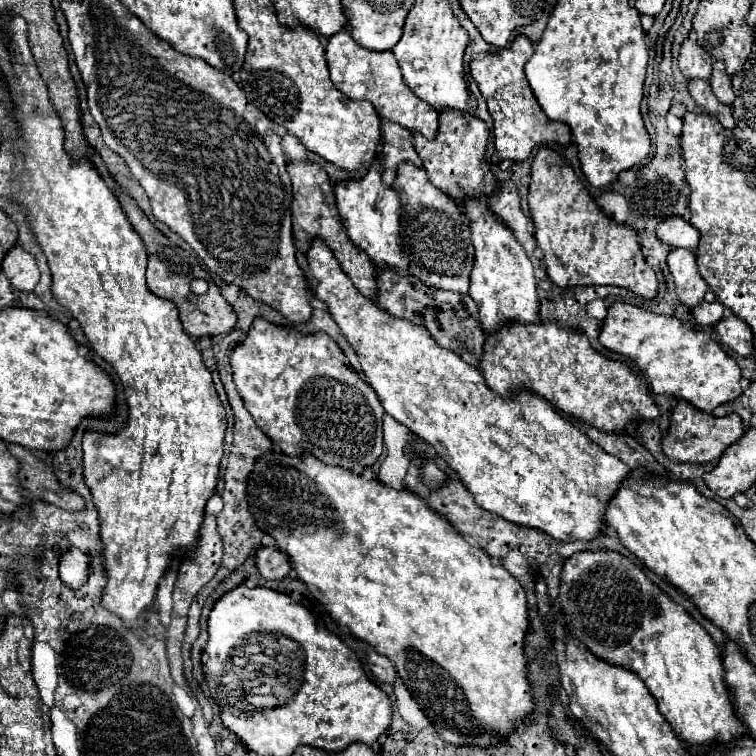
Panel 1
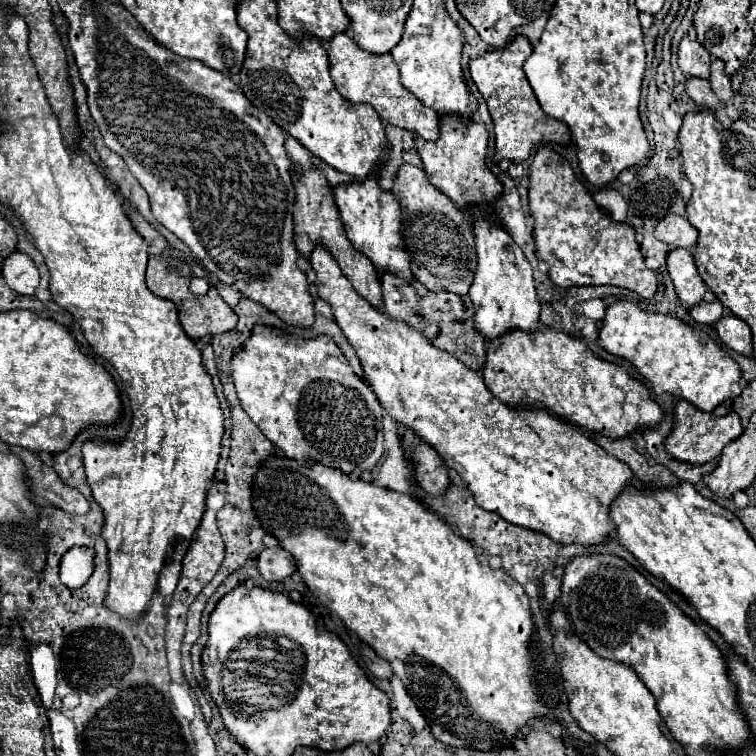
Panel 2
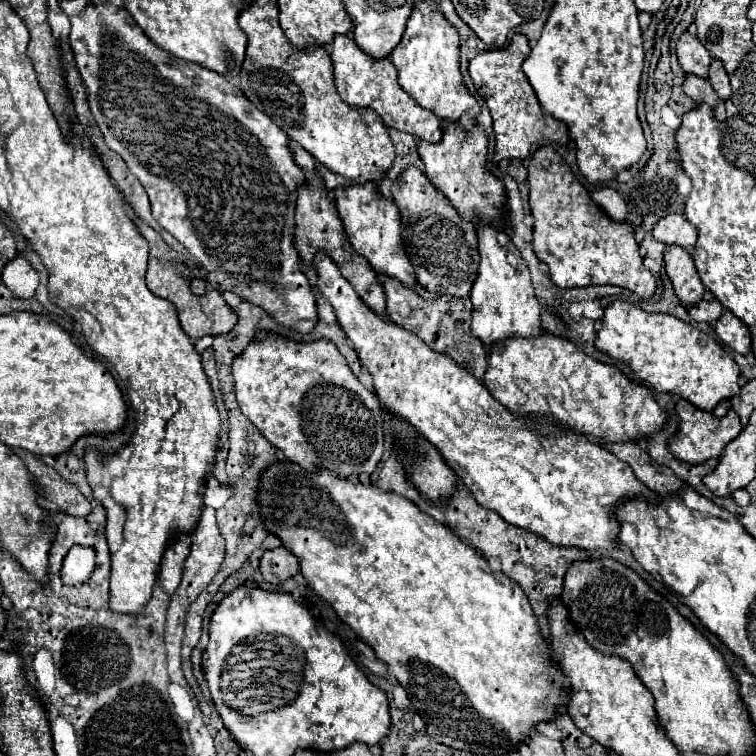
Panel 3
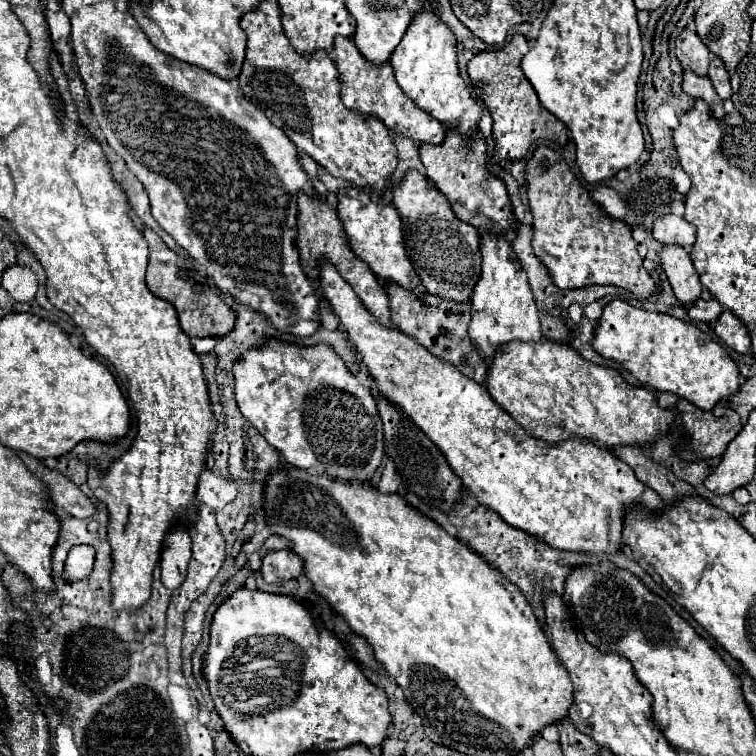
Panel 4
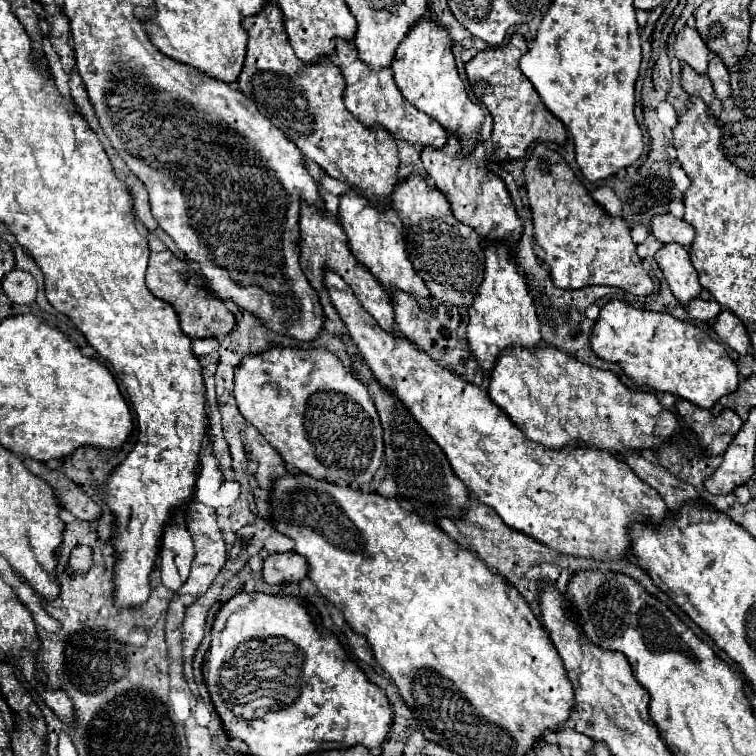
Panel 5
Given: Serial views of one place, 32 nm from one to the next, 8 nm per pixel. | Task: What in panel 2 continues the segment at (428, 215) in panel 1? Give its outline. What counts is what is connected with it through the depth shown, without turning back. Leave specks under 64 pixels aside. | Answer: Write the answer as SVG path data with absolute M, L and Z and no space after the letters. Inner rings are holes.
M404 164L400 168L392 186L392 194L396 196L402 210L402 240L404 250L410 256L414 278L430 292L462 290L458 296L466 296L476 270L474 228L468 216L464 216L464 212L460 212L448 196L430 184L424 170L412 164Z

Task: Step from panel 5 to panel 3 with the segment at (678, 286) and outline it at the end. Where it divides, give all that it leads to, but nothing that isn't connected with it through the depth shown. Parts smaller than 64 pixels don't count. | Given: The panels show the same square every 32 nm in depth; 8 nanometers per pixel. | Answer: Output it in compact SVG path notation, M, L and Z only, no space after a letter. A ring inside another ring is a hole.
M668 246L664 250L664 268L674 286L676 296L680 298L680 302L684 302L684 306L692 306L702 300L704 286L686 248Z

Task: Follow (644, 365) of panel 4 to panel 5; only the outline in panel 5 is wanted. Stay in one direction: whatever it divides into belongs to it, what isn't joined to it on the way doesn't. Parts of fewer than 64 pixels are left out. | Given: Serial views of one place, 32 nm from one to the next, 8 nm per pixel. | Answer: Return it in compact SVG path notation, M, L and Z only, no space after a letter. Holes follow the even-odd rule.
M612 300L600 308L590 346L598 358L620 364L622 372L638 386L654 392L670 392L706 410L722 396L734 392L740 382L738 366L726 348L714 342L706 332L666 312L634 308L620 300Z

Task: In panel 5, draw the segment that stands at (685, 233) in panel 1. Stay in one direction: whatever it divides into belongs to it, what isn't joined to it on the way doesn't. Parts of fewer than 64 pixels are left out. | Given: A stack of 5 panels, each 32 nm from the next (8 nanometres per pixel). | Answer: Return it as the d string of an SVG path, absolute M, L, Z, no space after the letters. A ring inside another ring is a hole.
M672 214L654 216L652 218L652 234L662 244L676 242L676 244L682 244L682 246L690 246L692 240L694 240L692 226L686 224L682 218L676 218Z

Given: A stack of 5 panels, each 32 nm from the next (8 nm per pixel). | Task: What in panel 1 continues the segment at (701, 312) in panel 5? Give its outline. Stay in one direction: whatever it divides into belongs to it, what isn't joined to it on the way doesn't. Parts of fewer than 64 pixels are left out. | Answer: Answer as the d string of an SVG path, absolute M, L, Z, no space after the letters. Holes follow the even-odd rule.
M702 302L702 304L692 308L692 316L702 326L714 326L724 316L724 306L720 302L712 302L712 304Z

